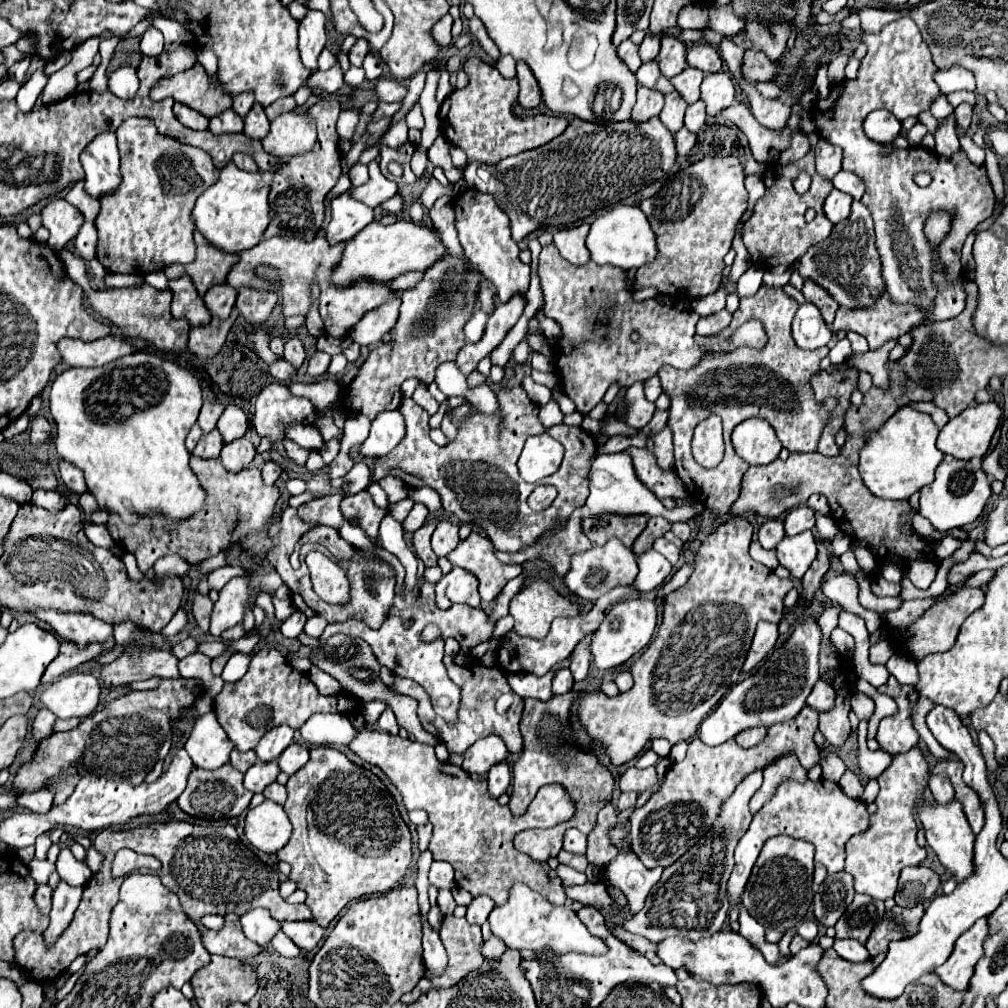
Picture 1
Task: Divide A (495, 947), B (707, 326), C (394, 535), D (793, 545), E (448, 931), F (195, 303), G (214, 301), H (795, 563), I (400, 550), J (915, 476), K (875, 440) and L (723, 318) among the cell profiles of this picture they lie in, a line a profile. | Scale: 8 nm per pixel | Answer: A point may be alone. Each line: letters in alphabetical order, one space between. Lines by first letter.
A
B L
C I
D H
E
F
G
J K

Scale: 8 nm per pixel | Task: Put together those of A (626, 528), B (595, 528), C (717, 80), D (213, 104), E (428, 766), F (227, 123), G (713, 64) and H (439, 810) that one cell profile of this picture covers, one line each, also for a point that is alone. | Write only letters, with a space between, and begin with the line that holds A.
A B
C
D
E H
F
G

